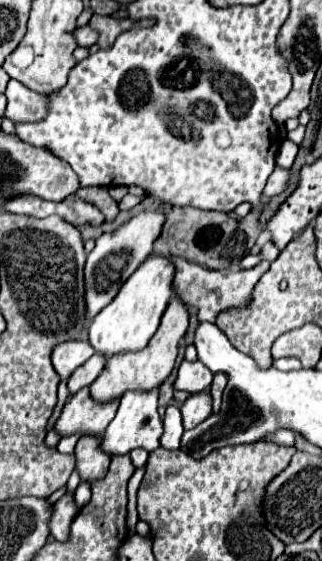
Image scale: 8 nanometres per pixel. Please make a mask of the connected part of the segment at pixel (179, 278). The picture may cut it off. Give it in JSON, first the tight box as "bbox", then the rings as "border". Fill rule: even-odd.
{"bbox":[168,255,270,321],"border":[[[168,255],[168,259],[174,261],[174,281],[172,281],[172,291],[174,295],[188,307],[196,307],[198,309],[198,319],[200,321],[214,321],[216,315],[220,311],[226,311],[230,307],[242,307],[248,297],[250,297],[250,291],[254,289],[254,285],[258,283],[258,279],[266,273],[266,269],[270,267],[268,261],[260,261],[256,267],[248,269],[248,271],[238,271],[238,273],[230,273],[230,275],[224,275],[222,271],[214,271],[214,269],[208,269],[208,267],[202,267],[198,263],[188,263],[186,259],[182,257],[172,257]]]}

